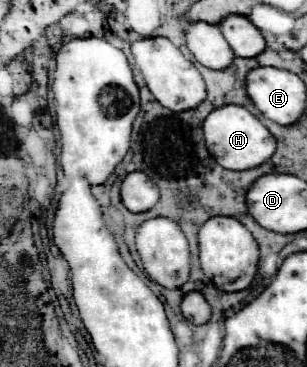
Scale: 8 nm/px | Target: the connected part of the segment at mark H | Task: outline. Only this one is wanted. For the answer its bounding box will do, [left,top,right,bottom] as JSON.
[203,105,275,171]

